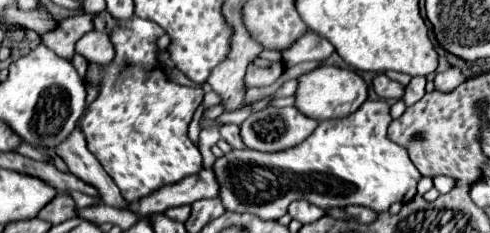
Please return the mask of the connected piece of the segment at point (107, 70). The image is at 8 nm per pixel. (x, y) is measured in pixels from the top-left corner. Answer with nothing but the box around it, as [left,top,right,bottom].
[79,16,203,202]

